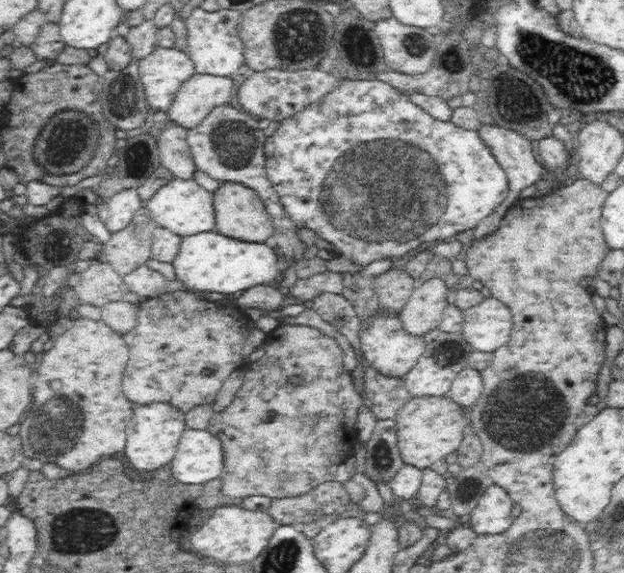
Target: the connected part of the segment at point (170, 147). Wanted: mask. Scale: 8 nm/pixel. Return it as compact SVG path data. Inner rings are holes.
M167 119L159 129L158 156L162 166L175 177L191 179L197 171L189 146L186 142L185 127Z

